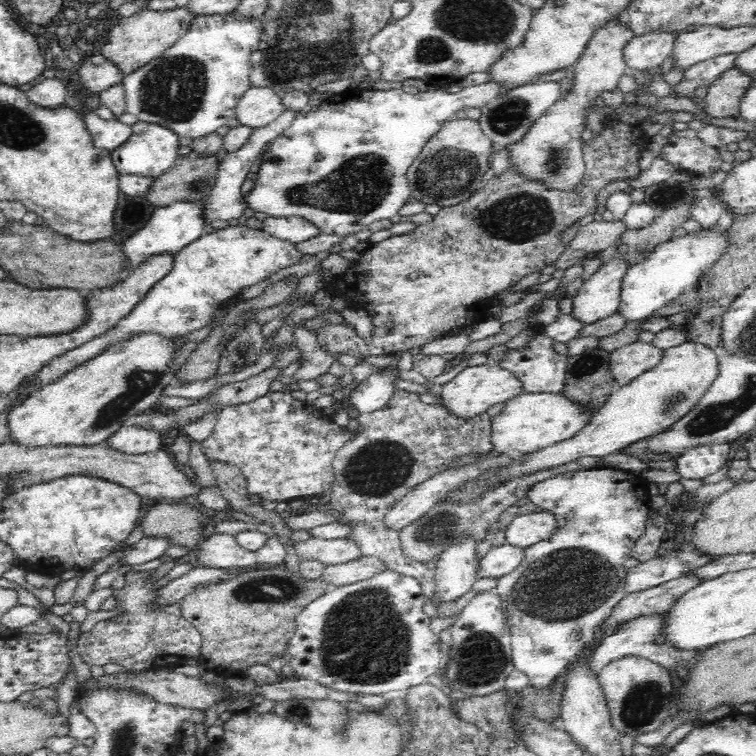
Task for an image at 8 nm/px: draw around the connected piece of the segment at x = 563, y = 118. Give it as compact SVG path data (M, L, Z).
M622 10L594 27L594 32L574 64L574 89L534 124L521 144L510 148L510 164L516 163L518 169L528 177L544 179L548 185L560 189L571 189L581 181L585 171L581 144L587 134L582 112L586 108L597 107L600 92L614 90L620 78L628 73L624 48L635 36L636 33Z

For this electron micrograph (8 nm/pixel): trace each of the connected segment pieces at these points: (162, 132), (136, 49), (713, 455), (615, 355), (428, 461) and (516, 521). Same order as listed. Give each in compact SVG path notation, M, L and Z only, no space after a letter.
M138 121L132 126L133 136L129 142L122 144L111 153L116 168L122 174L137 174L140 176L155 176L164 174L178 158L180 136L170 127L152 122Z
M174 7L173 9L142 9L130 18L121 19L111 30L109 40L102 46L101 52L112 59L128 74L153 58L162 56L168 48L172 48L182 36L186 36L198 18L198 13L190 7Z
M710 443L684 450L676 456L677 469L684 479L704 479L719 471L727 461L732 443Z
M636 340L611 353L611 372L616 386L622 386L634 380L636 376L655 368L665 356L665 350L652 342Z
M397 389L397 392L392 396L392 399L386 404L386 406L382 406L382 408L378 408L378 410L372 410L370 412L361 412L360 417L358 417L360 434L358 434L358 438L354 438L350 444L346 444L346 447L340 452L336 453L334 460L332 461L332 468L335 473L336 481L331 485L330 493L328 494L330 501L332 501L332 509L342 509L342 513L344 516L340 518L340 521L352 521L354 523L354 534L352 534L353 540L356 543L360 543L360 549L362 549L362 553L364 556L368 557L371 556L375 558L377 562L379 562L380 566L386 568L388 570L392 570L394 572L405 574L405 575L412 575L412 577L418 579L418 582L421 584L421 591L422 594L425 596L425 604L428 608L428 612L431 618L434 620L452 620L454 622L454 616L460 613L460 610L464 608L465 602L468 602L474 594L477 594L478 591L470 590L469 593L461 594L459 597L454 597L453 599L442 599L442 597L438 597L438 593L436 590L436 581L435 581L435 572L434 569L430 569L424 565L423 562L417 561L412 559L412 557L406 555L404 553L404 549L402 549L401 540L398 537L397 532L393 530L384 530L383 526L381 525L381 518L382 515L394 504L394 502L400 500L410 489L413 489L418 483L422 483L433 476L433 474L442 473L444 470L444 465L448 464L448 462L452 462L451 458L453 456L458 456L461 454L466 454L472 451L489 451L494 449L494 438L492 438L492 420L487 413L480 414L474 418L464 418L453 414L447 406L435 405L435 404L428 404L428 402L424 402L422 400L422 396L418 394L418 392L408 392L408 390L404 389Z
M546 511L526 512L514 517L505 531L510 546L528 548L554 534L556 520Z

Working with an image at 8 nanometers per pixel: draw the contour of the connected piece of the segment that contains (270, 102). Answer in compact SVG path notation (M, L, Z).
M250 87L238 102L235 116L240 123L258 128L276 120L284 109L280 93L272 87Z

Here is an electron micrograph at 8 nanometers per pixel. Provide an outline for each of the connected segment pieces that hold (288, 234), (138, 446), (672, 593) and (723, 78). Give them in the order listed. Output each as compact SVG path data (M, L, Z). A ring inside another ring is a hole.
M267 215L262 222L263 229L268 234L294 244L306 242L306 240L310 240L321 233L320 228L314 225L312 221L298 215Z
M120 426L102 443L108 450L126 456L138 456L154 452L162 444L160 434L157 432L150 432L141 428L126 428L125 426Z
M690 573L648 590L626 593L626 596L613 608L613 616L608 622L608 634L612 632L612 626L626 620L646 614L656 614L656 612L672 611L672 606L686 592L700 586L704 581L702 575Z
M736 65L722 71L722 74L719 74L714 79L714 82L709 85L708 92L704 98L706 102L704 109L716 122L722 121L725 117L738 117L742 95L752 86L752 80L753 78L750 77L750 74L746 73L742 67L736 67Z

